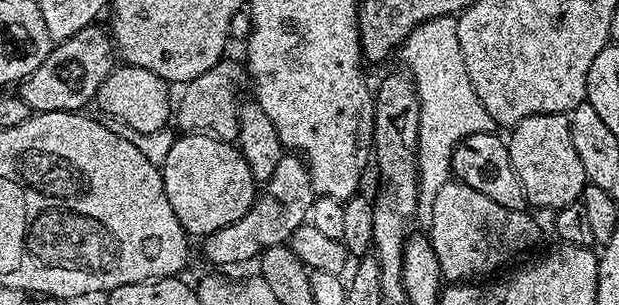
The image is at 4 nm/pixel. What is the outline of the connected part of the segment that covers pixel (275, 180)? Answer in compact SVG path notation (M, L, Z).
M283 155L263 189L266 190L255 196L250 210L236 219L236 223L228 223L228 227L212 231L201 242L202 253L212 264L242 265L245 261L253 262L268 247L287 244L296 227L307 224L316 194L310 183L306 162L301 157Z

